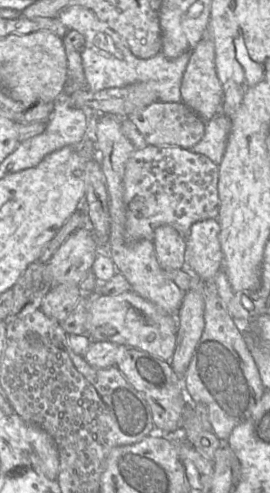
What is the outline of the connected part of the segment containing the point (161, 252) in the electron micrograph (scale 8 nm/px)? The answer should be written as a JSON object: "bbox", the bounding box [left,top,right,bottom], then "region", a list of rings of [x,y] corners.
{"bbox":[152,225,186,270],"region":[[[168,225],[157,227],[152,243],[157,261],[163,269],[181,270],[186,267],[186,241],[176,229]]]}

